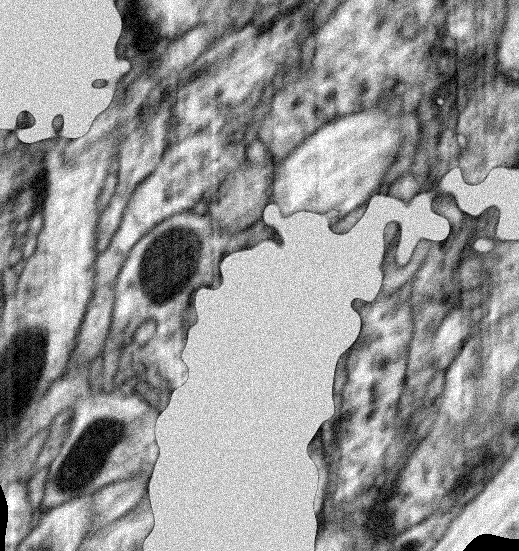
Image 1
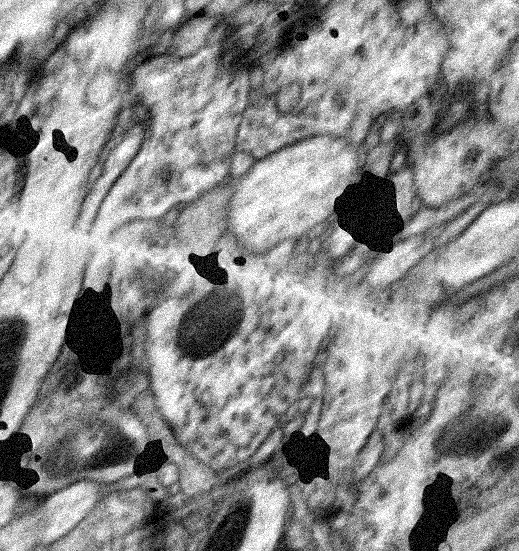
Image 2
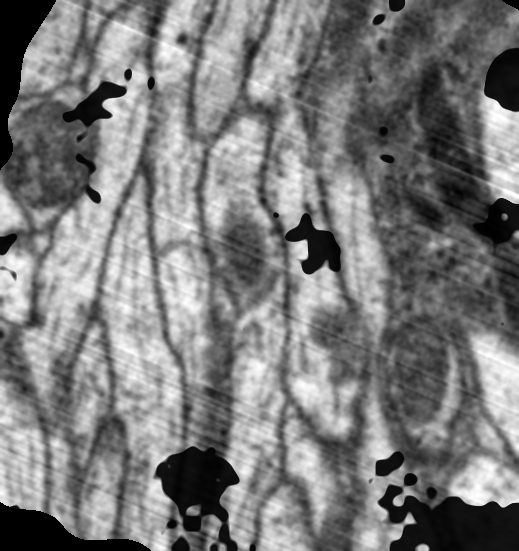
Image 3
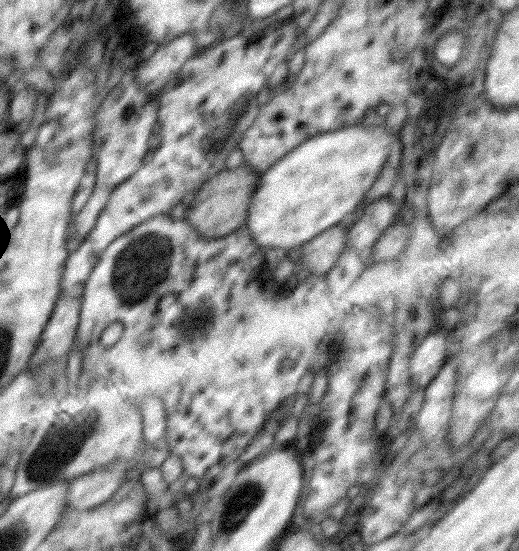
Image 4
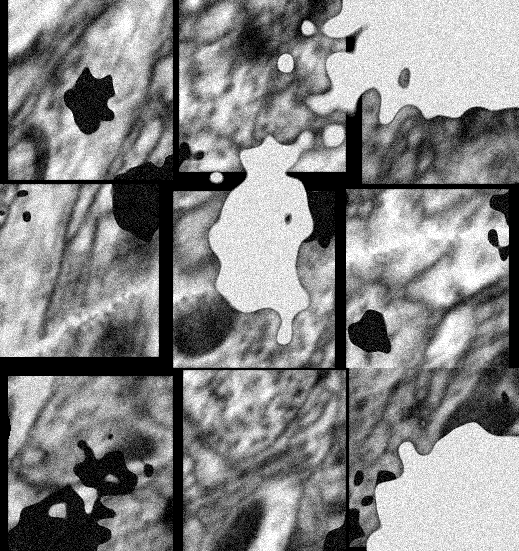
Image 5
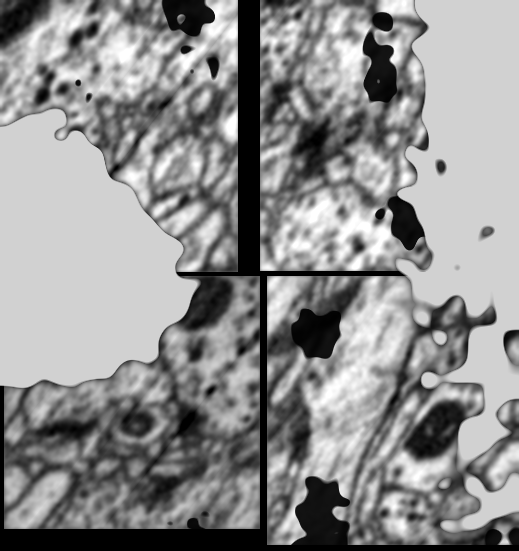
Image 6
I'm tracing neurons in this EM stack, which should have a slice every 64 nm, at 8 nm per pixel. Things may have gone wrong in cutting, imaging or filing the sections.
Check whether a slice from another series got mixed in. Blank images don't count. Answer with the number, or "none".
3

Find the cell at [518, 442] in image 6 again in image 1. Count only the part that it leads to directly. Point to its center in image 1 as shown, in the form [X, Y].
[332, 172]

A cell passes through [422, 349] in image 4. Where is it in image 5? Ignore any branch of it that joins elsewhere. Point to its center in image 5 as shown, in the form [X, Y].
[447, 349]

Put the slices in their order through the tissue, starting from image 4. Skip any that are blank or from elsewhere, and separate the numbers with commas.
4, 1, 2, 5, 6

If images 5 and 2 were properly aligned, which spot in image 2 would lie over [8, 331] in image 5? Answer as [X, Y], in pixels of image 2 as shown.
[30, 348]

